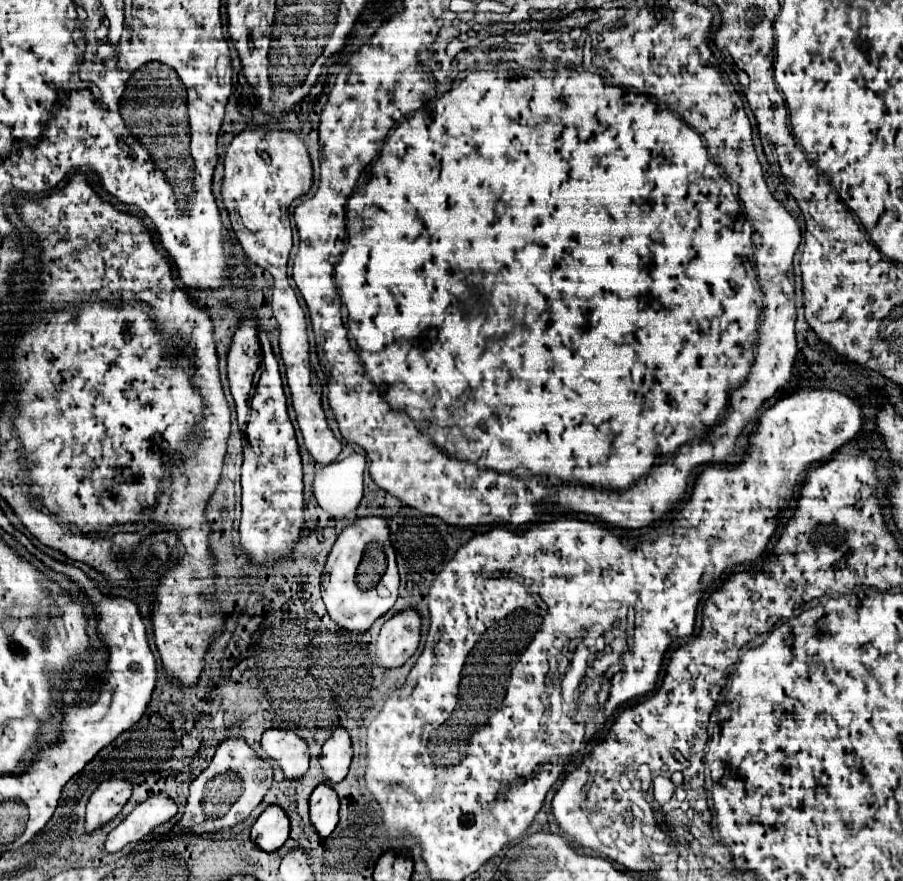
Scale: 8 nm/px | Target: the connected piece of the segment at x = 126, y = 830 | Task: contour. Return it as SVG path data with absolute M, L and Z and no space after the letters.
M156 794L138 804L106 838L106 852L120 852L128 844L140 842L154 828L166 824L176 814L176 804L166 794Z

